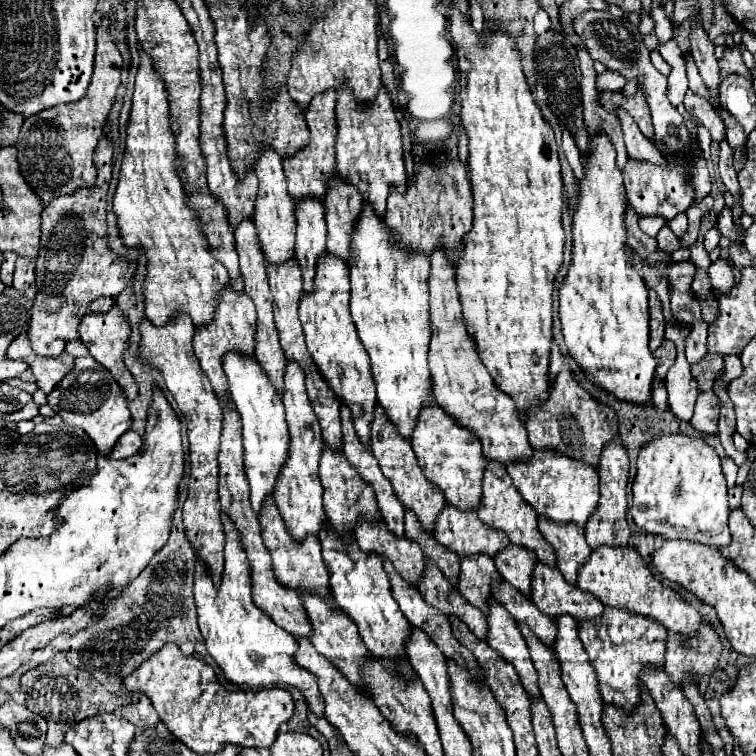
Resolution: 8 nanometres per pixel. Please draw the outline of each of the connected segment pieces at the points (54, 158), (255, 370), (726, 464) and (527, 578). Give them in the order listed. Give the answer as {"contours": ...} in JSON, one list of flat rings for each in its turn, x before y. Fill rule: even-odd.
{"contours":[[[103,18,103,22,97,26,95,70,87,94,79,102,47,108,35,116,25,118,17,140,17,160,21,174,45,206,57,196,71,194,79,188,95,184,97,170,93,166,93,152,101,140,107,114,115,102,115,92,121,82,121,64,123,58,109,36,109,22]],[[227,352,223,354,223,372,229,382,229,394,237,406,237,412,241,414,243,422,243,446,245,446,245,474,249,478,251,486,251,506,259,514,261,502,265,496,273,494,275,480,279,474,279,468,285,464,287,458,287,424,285,424,285,408,281,402,281,396,275,392,275,386,271,384,271,378,263,372,261,364,253,356,243,356,243,352]],[[725,456,725,460,723,460,723,474,727,478,729,488,733,488,735,486,735,476,737,476,737,464,729,456]],[[507,544,499,556,493,558,499,574,523,594,531,594,531,572,535,566,535,552,527,552,527,548,515,548,515,544]]]}

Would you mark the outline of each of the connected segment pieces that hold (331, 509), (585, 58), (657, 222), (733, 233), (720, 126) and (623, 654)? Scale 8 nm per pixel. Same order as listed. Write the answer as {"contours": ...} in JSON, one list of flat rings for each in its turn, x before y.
{"contours":[[[323,448,321,452,321,460,319,460,319,478,323,484,323,508,327,518,331,520,331,524,339,530,353,530,357,518,365,516,369,520,379,520,379,508,375,504,375,492,371,492,371,486,359,476,359,472,355,472,351,468,351,464,347,464,347,458,343,456,343,452,335,452,331,448]],[[575,42,579,60,581,60,581,96,583,96,583,116,585,116,585,126,589,130,589,134,603,130,607,132,607,136,613,140,615,150,617,150,617,166,623,168,627,162,627,152,625,152,625,142,623,142,623,132,621,132,621,124,619,118,611,112,607,112,603,108,603,104,599,104,599,96,601,92,595,86,595,78,597,72,593,68,593,60,589,56,589,52,585,48,581,48]],[[641,216,639,218,639,228,651,238,657,238,659,230,665,226,667,226,667,220,663,220,663,216]],[[725,206,719,220,717,220,717,230,721,232,721,236,727,236,731,240,739,240,741,238,741,232,737,230,737,224,731,220,731,210]],[[687,92,685,96,685,108,687,112,691,112,693,116,699,118,699,122,709,130,713,142,721,142,723,136,725,136,725,124,723,120,719,118,719,114,713,110,713,106,709,104,707,98,695,94,695,92]],[[605,608,599,620,591,620,591,624,579,624,577,628,581,642,589,652,589,662,597,672,603,700,625,710,635,708,639,702,637,682,641,668,665,662,663,654,667,634,663,624,655,624,655,620,647,620,647,616,631,616,631,612,623,612,623,608]]]}

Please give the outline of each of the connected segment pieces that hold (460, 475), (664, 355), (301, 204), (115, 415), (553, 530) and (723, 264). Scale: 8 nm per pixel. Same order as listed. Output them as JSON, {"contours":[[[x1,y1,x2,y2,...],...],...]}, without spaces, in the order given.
{"contours":[[[433,394,431,404,427,404,427,408,423,408,423,412,419,414,419,424,415,424,411,444,427,480,441,488,447,504,453,504,461,510,479,506,481,478,487,464,483,460,483,448,479,448,479,440,475,440,475,436,467,432,467,428,459,428,459,424,455,424,455,420,451,420,451,416,447,416,447,412,439,408,439,404,435,404]],[[663,340,663,344,653,352,657,360,657,376,663,380,665,372,673,366,675,362,675,344,671,340]],[[309,196,309,200,295,200,295,222,297,222,295,258,301,264,303,290,313,288,317,258,325,254,327,228,323,216,325,216,323,204,319,198]],[[91,356,75,358,75,368,57,384,57,388,47,398,49,406,55,412,59,408,59,416,63,418,63,422,73,422,89,434,103,456,109,456,119,436,131,428,131,414,125,394,121,392,115,378,101,364,95,364]],[[539,516,539,532,549,540,555,550,557,568,567,582,577,582,577,570,587,562,591,548,585,542,585,530,577,524,555,524,547,516]],[[719,258,717,262,711,262,709,276,711,276,711,288,717,292,729,292,735,284,733,264,729,260,723,260,723,258]]]}

